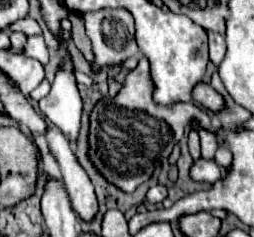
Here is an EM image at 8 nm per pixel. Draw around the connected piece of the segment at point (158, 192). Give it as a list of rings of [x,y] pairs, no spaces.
[[[156,184],[156,186],[152,186],[150,190],[148,190],[148,202],[152,202],[152,204],[160,204],[164,198],[168,196],[168,190],[166,190],[166,186],[162,186],[162,184]]]

